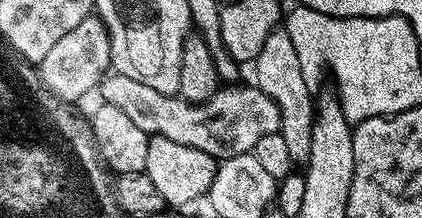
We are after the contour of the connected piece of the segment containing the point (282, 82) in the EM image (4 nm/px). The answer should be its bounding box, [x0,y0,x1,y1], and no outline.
[254,27,315,167]

